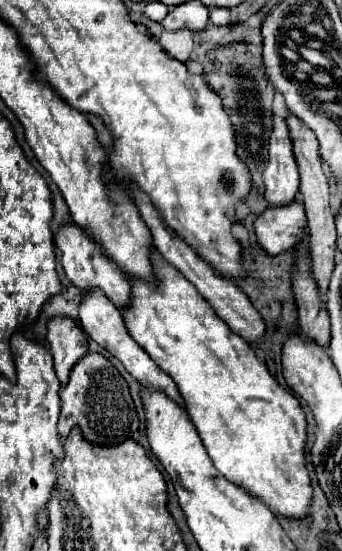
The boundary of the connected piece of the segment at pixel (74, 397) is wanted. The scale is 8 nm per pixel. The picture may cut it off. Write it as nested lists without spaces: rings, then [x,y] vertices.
[[[87,353],[85,359],[73,367],[67,387],[61,389],[61,417],[57,431],[61,437],[67,437],[73,427],[79,427],[89,443],[103,447],[123,443],[139,431],[139,417],[125,379],[99,353]]]

